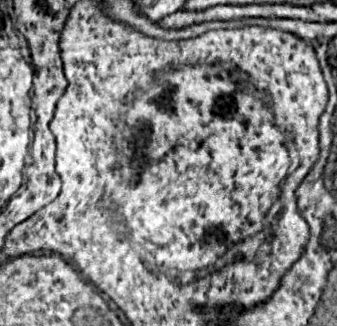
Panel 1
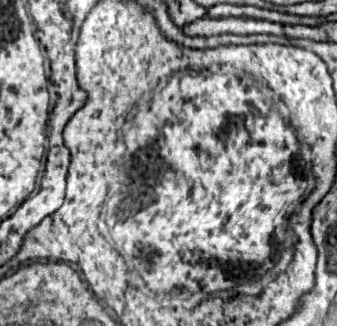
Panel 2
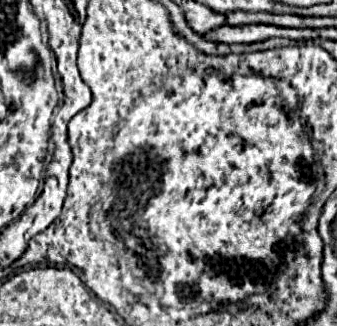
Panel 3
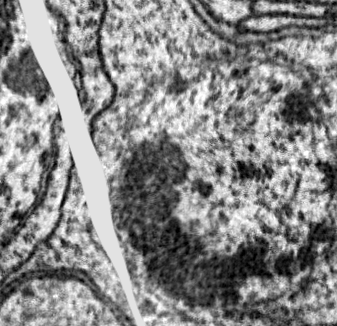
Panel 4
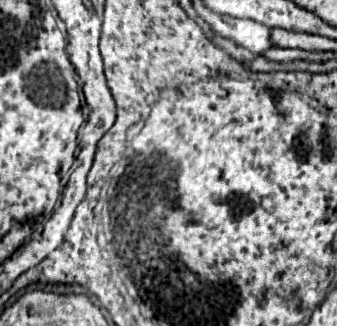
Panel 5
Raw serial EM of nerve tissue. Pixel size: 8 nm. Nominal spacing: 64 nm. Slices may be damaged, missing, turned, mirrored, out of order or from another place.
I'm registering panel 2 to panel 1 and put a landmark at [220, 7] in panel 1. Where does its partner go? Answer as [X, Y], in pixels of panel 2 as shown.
[232, 19]

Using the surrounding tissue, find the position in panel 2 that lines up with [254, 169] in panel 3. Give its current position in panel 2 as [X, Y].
[252, 173]

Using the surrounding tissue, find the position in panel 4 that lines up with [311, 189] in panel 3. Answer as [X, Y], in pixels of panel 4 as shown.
[326, 180]

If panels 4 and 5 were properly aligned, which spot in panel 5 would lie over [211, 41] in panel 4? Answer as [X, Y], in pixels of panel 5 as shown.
[216, 69]

